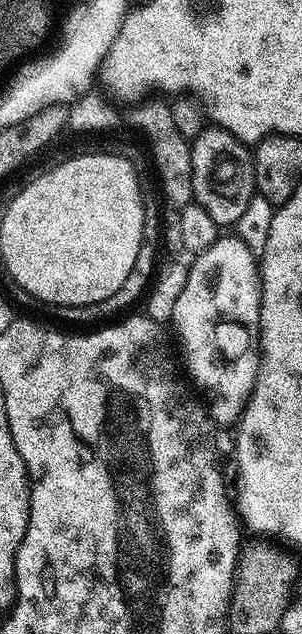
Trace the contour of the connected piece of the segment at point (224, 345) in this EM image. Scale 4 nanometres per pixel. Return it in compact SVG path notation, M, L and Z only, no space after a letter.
M234 234L220 235L209 250L190 261L190 266L189 279L177 297L177 306L173 306L170 323L175 324L179 335L186 375L206 397L211 419L220 426L235 426L247 409L259 377L261 268L256 253Z

